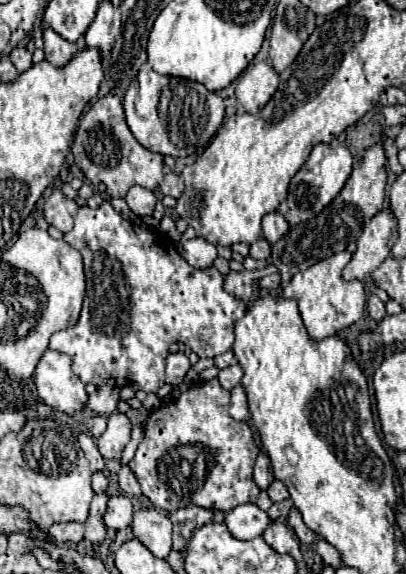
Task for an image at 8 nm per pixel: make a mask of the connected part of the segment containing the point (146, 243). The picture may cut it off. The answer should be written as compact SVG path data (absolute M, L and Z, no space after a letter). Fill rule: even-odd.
M105 200L97 210L91 210L89 206L79 208L75 226L65 234L65 242L83 254L87 294L77 324L55 332L49 348L73 358L73 372L83 384L109 384L119 388L137 384L145 392L157 392L165 384L165 358L173 342L187 344L199 354L199 358L213 358L231 350L235 340L235 320L245 314L247 304L225 292L223 276L217 268L193 268L187 260L183 260L167 236L125 220L109 200Z

